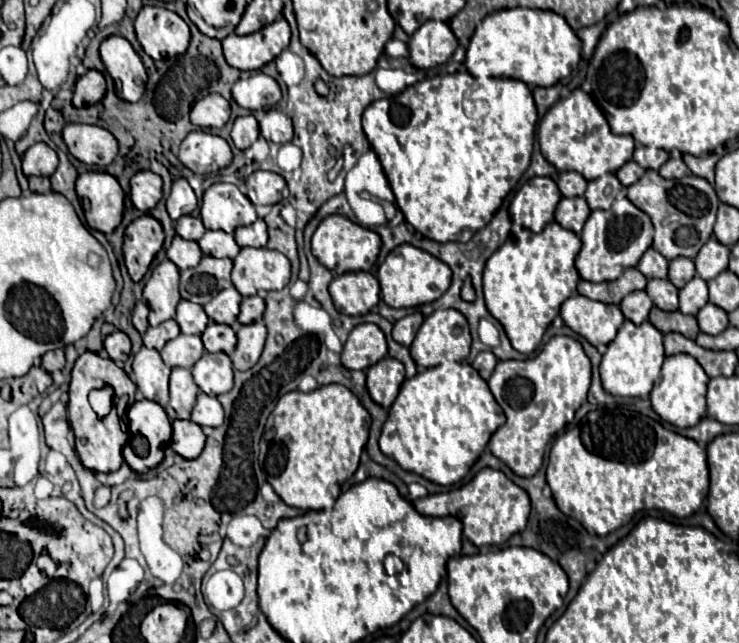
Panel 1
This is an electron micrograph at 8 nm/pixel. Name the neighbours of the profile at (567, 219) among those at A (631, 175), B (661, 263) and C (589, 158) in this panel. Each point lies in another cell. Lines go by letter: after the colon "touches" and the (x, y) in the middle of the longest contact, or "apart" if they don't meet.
A: apart
B: apart
C: apart

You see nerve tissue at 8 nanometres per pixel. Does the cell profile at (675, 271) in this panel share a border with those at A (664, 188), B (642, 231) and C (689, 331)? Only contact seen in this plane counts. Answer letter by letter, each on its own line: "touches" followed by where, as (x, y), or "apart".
A: touches (682, 255)
B: apart
C: apart

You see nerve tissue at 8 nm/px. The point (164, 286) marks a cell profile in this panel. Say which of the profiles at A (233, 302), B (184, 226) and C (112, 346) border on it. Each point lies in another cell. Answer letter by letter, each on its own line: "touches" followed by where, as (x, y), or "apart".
A: apart
B: apart
C: apart

